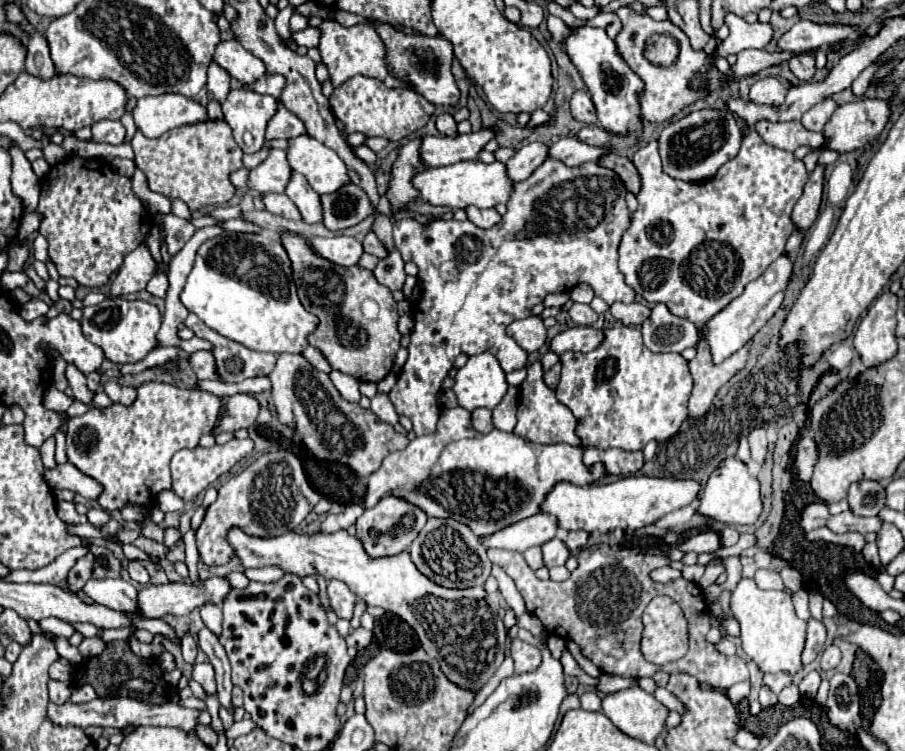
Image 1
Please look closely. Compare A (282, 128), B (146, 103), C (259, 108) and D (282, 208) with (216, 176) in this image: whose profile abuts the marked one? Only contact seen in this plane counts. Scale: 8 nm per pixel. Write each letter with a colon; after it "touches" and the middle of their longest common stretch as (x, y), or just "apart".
A: apart
B: touches (169, 130)
C: touches (233, 136)
D: apart

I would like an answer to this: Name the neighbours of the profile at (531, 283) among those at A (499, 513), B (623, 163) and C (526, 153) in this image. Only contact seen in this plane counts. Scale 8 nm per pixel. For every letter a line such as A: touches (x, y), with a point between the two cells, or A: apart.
A: touches (435, 426)
B: touches (615, 173)
C: touches (532, 172)

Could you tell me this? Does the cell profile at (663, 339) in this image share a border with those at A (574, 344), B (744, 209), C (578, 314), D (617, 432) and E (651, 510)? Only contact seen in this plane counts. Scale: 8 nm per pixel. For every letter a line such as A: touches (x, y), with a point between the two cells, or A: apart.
A: apart
B: touches (676, 315)
C: apart
D: touches (651, 350)
E: apart

